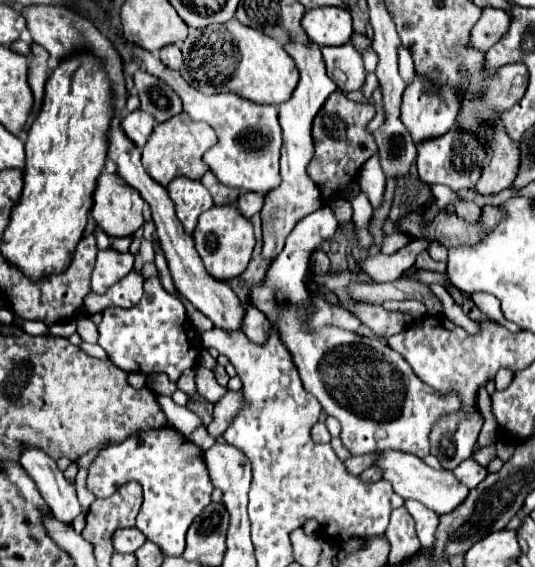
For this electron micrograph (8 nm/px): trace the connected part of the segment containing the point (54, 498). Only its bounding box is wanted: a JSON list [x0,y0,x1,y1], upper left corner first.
[19,450,83,524]

